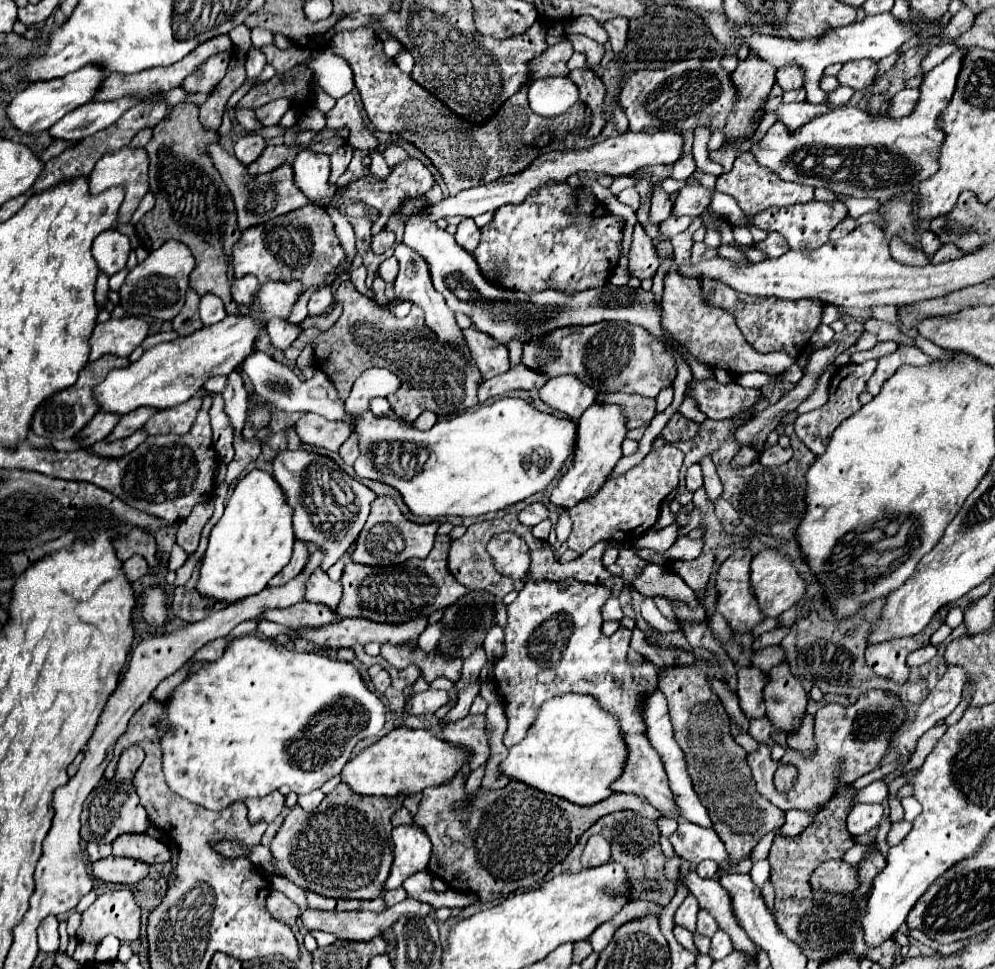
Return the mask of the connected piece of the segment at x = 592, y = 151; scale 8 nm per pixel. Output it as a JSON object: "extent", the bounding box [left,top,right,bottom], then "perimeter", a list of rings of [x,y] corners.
{"extent":[430,132,684,220],"perimeter":[[[626,132],[622,136],[606,138],[604,142],[596,142],[590,148],[574,148],[574,150],[550,150],[544,152],[526,172],[498,178],[490,184],[476,186],[470,190],[464,190],[456,196],[450,196],[438,204],[430,204],[430,216],[432,220],[444,218],[444,216],[470,216],[476,218],[484,212],[496,210],[506,204],[522,204],[534,190],[544,188],[548,182],[566,182],[572,174],[578,172],[594,172],[594,174],[608,174],[608,176],[628,176],[636,170],[642,170],[646,166],[656,164],[674,164],[682,156],[684,148],[684,136],[678,132]]]}

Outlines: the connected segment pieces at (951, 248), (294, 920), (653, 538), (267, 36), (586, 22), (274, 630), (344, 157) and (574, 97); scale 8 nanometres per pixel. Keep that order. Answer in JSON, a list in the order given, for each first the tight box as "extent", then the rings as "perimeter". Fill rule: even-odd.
[{"extent":[934,244,966,262],"perimeter":[[[942,244],[940,250],[934,254],[934,258],[938,258],[940,262],[946,262],[946,260],[960,258],[962,254],[966,254],[966,252],[962,252],[958,246],[954,246],[954,244]]]},{"extent":[266,890,302,944],"perimeter":[[[272,890],[272,894],[268,896],[266,904],[268,904],[270,914],[276,920],[282,920],[284,924],[290,924],[290,928],[296,932],[298,942],[302,944],[302,934],[298,932],[298,916],[300,916],[298,906],[290,898],[286,898],[282,892],[278,892],[278,890]]]},{"extent":[634,522,680,552],"perimeter":[[[676,522],[658,530],[658,532],[648,530],[644,536],[640,536],[634,542],[634,548],[648,548],[648,550],[654,550],[654,552],[666,552],[674,544],[678,532],[680,532],[680,526]]]},{"extent":[251,28,274,48],"perimeter":[[[253,28],[251,29],[252,46],[261,48],[264,45],[274,44],[274,36],[270,31]]]},{"extent":[564,16,608,44],"perimeter":[[[578,16],[570,22],[564,24],[566,32],[576,32],[576,34],[584,34],[588,38],[592,38],[598,44],[606,44],[608,42],[608,32],[602,28],[602,24],[592,18],[592,16]]]},{"extent":[257,620,299,640],"perimeter":[[[259,620],[257,621],[257,631],[260,634],[264,634],[264,637],[275,638],[278,634],[286,634],[291,640],[297,639],[299,636],[292,630],[282,626],[280,624],[268,621],[268,620]]]},{"extent":[328,146,352,186],"perimeter":[[[342,146],[330,158],[332,158],[332,170],[330,170],[328,184],[336,186],[336,180],[346,172],[346,168],[348,168],[348,164],[352,160],[352,148],[350,146]]]},{"extent":[528,76,578,118],"perimeter":[[[568,76],[534,80],[528,90],[528,104],[532,112],[538,116],[546,118],[560,116],[576,102],[578,102],[578,88]]]}]

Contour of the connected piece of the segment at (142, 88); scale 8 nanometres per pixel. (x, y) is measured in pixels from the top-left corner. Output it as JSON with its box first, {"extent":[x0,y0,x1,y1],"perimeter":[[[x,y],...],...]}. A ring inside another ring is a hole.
{"extent":[94,34,234,100],"perimeter":[[[228,34],[224,36],[216,36],[212,40],[206,40],[206,44],[200,44],[198,48],[194,48],[194,52],[190,52],[190,56],[186,56],[182,62],[178,64],[172,64],[172,66],[160,66],[160,68],[150,68],[150,70],[144,70],[144,72],[136,72],[136,74],[120,74],[120,72],[110,72],[106,76],[106,80],[102,82],[102,88],[100,92],[96,94],[94,100],[116,100],[116,98],[122,98],[122,96],[134,96],[134,94],[152,94],[152,92],[158,92],[158,90],[172,90],[176,86],[180,86],[184,82],[186,76],[198,72],[202,68],[202,64],[210,58],[210,56],[216,56],[216,54],[222,54],[222,52],[228,52],[232,54],[234,52],[234,42],[230,40]]]}

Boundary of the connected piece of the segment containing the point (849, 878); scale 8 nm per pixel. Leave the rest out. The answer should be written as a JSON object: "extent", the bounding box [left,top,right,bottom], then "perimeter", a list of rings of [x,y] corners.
{"extent":[812,860,860,892],"perimeter":[[[828,860],[814,872],[812,888],[828,892],[854,892],[860,886],[858,866],[844,860]]]}

